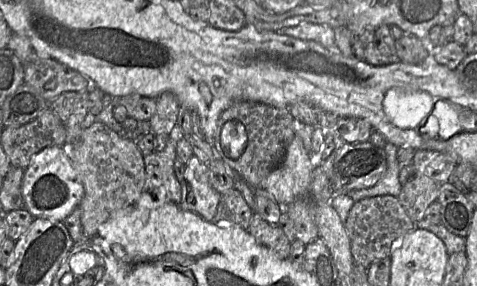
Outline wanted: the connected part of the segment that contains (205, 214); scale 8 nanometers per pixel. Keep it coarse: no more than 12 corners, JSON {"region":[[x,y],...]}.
{"region":[[193,155],[179,206],[212,221],[221,194],[208,165]]}

